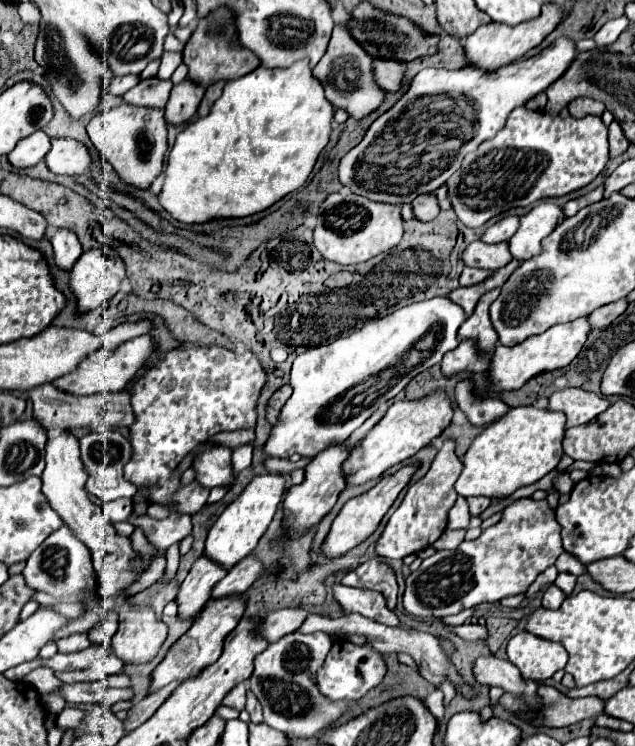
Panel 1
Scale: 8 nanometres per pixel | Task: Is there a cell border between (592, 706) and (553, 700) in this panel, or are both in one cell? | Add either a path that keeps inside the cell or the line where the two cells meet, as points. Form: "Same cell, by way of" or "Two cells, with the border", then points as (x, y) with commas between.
Same cell, by way of (573, 709)

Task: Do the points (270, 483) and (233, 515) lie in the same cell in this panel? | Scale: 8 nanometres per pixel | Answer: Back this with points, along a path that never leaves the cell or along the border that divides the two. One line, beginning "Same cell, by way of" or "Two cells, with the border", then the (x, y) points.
Same cell, by way of (241, 508), (239, 518)

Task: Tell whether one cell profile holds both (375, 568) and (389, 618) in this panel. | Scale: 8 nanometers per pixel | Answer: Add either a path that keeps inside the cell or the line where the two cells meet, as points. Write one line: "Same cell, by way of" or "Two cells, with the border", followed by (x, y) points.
Two cells, with the border (341, 583), (356, 588), (377, 590), (386, 597), (387, 605), (394, 608)

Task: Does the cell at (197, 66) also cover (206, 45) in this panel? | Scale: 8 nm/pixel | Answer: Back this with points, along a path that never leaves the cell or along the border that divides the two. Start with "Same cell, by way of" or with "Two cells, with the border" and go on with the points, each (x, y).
Same cell, by way of (204, 56)

